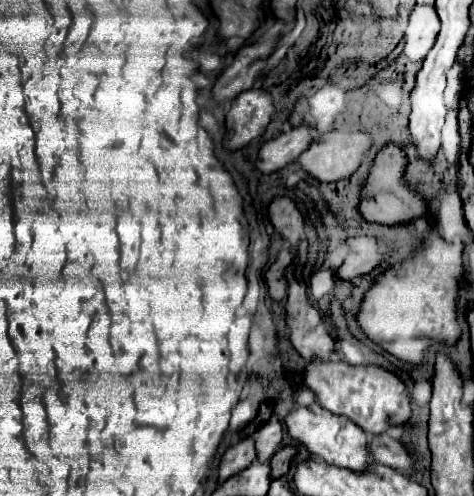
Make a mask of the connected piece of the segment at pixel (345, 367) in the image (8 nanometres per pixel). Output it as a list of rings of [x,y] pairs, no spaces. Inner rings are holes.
[[[313,358],[301,376],[303,384],[315,394],[317,402],[339,416],[351,418],[361,430],[369,436],[377,436],[385,432],[389,426],[407,426],[411,418],[411,400],[405,384],[391,372],[363,364],[351,366],[341,360],[319,360]]]

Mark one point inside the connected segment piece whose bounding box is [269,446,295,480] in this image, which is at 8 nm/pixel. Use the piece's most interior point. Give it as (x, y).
(279, 463)

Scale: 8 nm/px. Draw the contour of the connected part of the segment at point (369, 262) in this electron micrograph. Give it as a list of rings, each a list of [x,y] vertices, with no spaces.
[[[367,236],[349,238],[349,240],[345,240],[345,244],[349,246],[349,252],[347,252],[343,264],[335,270],[335,274],[341,280],[353,280],[359,274],[367,274],[381,260],[377,254],[377,242],[373,238],[367,238]]]

